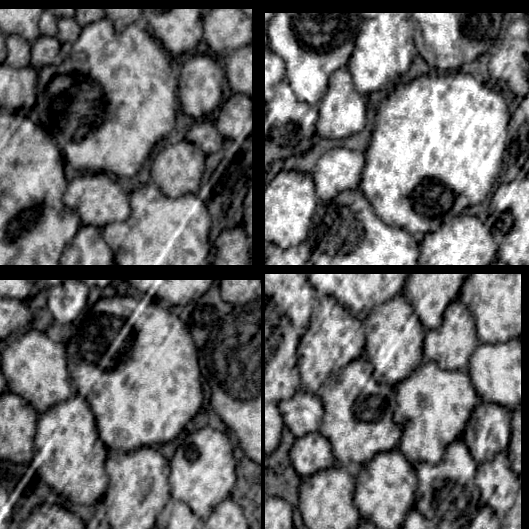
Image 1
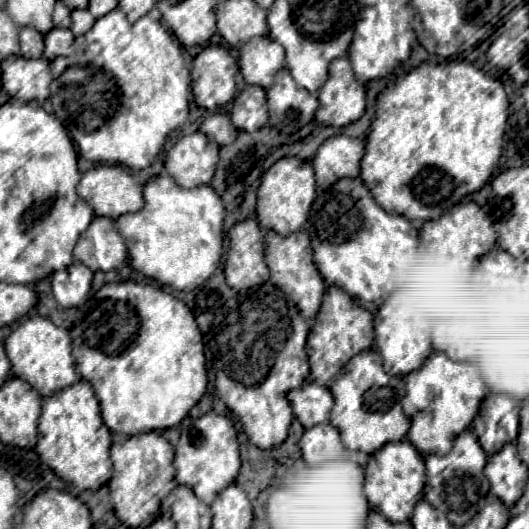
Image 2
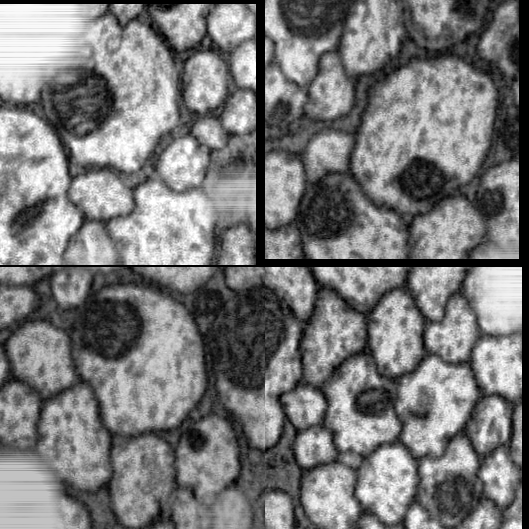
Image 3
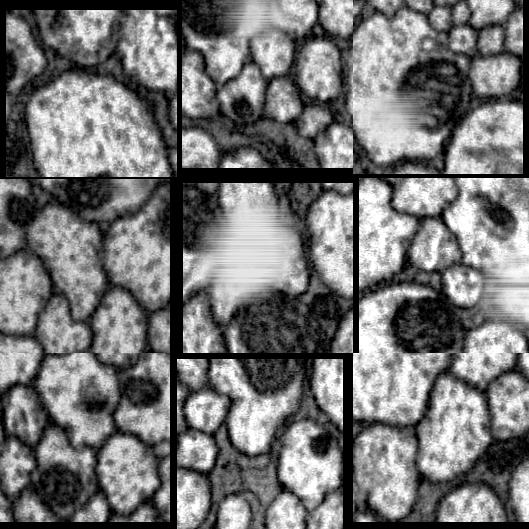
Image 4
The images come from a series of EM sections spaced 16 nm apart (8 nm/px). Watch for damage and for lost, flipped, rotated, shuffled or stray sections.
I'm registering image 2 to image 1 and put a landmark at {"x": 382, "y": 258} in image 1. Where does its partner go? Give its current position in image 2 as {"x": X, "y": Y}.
{"x": 382, "y": 245}

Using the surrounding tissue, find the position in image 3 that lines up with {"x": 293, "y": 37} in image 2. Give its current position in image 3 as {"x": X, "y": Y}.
{"x": 282, "y": 31}

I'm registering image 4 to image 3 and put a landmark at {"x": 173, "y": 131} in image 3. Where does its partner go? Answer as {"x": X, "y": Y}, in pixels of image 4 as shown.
{"x": 351, "y": 118}

